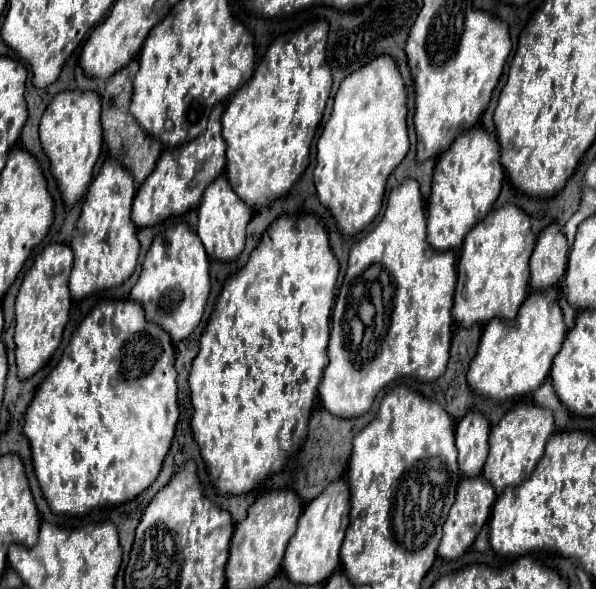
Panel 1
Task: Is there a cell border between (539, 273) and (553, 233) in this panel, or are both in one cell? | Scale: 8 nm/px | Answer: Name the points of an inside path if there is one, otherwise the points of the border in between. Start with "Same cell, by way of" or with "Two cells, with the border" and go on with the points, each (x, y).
Same cell, by way of (537, 267)

